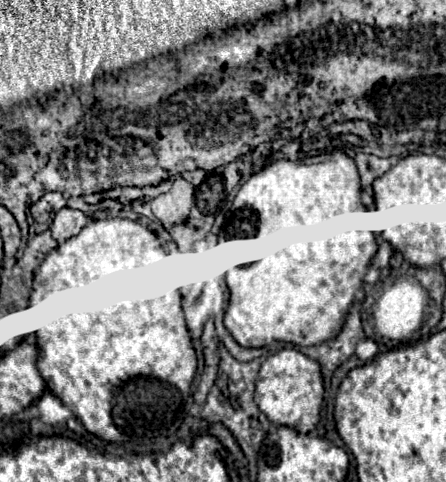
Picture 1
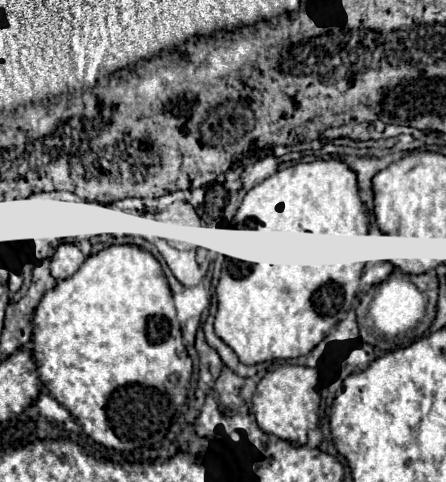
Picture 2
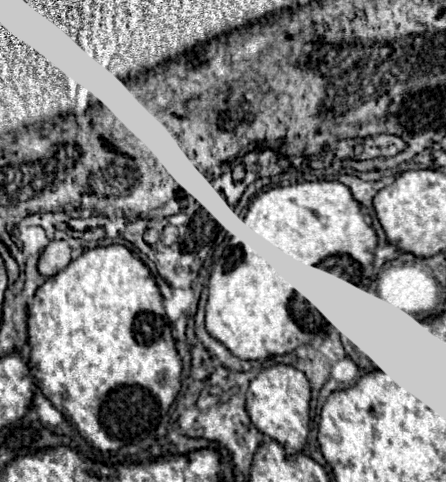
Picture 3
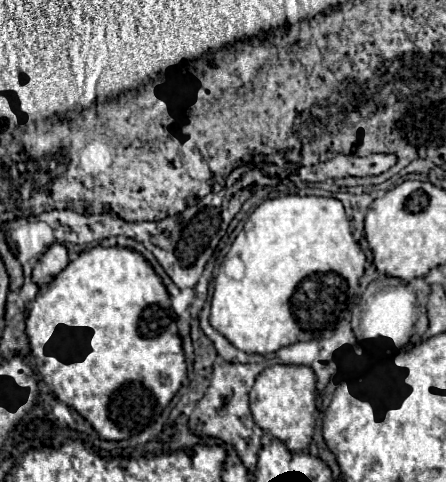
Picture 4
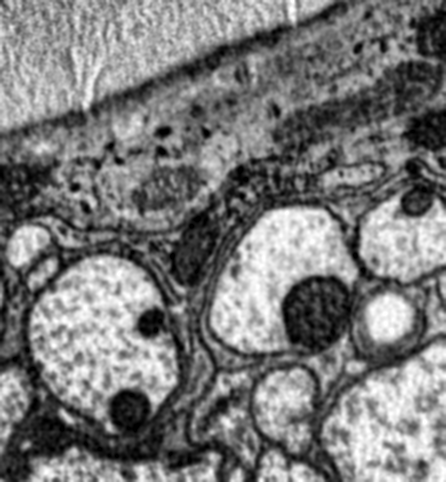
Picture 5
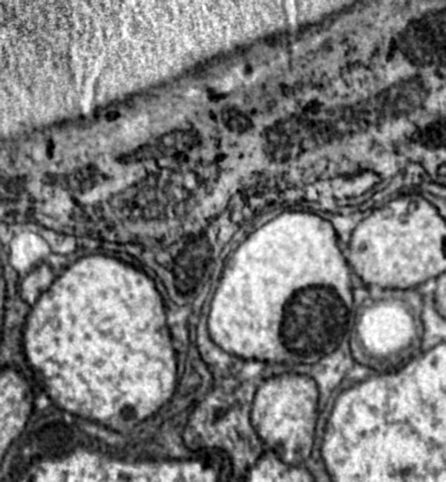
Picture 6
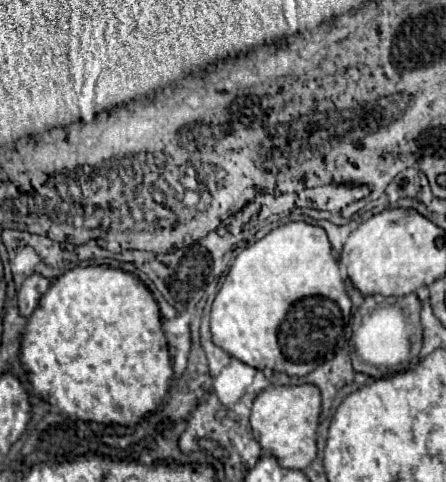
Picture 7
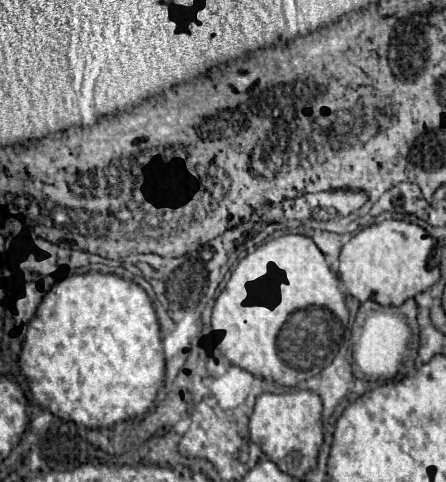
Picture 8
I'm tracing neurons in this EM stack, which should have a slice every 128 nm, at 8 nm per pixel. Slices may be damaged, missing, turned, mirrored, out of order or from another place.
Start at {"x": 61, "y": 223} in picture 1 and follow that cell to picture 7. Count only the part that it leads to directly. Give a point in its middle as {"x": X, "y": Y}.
{"x": 30, "y": 294}

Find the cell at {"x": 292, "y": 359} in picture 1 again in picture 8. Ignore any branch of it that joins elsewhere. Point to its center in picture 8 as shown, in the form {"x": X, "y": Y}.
{"x": 288, "y": 427}

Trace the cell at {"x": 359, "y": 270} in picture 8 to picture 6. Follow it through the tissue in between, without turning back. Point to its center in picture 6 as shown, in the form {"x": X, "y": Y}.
{"x": 401, "y": 245}

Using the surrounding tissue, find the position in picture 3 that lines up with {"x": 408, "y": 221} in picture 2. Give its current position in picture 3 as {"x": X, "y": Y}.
{"x": 417, "y": 222}

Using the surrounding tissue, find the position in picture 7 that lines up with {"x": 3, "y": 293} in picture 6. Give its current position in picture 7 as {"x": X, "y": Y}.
{"x": 3, "y": 293}

